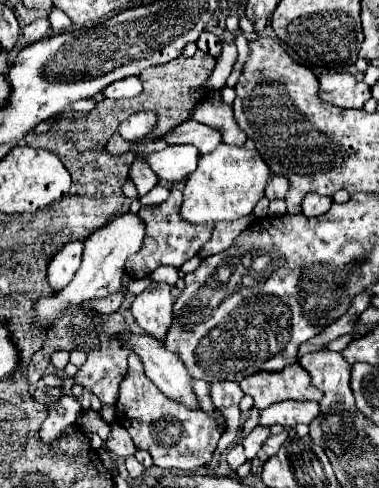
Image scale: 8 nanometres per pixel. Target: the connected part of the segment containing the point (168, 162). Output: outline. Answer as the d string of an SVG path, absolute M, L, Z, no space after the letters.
M176 144L166 146L162 152L154 152L146 156L146 162L150 168L158 174L162 180L184 180L188 174L192 174L198 168L200 150L192 144Z

